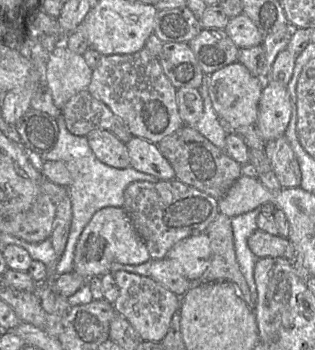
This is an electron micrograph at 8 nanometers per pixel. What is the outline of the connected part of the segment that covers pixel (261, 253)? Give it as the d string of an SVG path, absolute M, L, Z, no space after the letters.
M261 229L255 230L248 238L249 249L257 258L283 257L292 261L296 251L288 238L269 234Z

